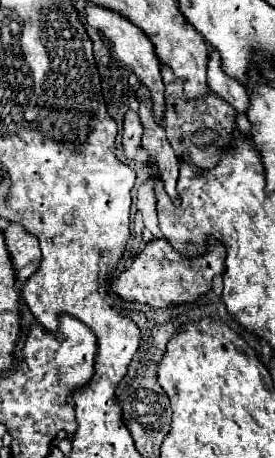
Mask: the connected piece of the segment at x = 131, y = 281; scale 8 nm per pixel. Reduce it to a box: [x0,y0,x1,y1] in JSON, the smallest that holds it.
[113,239,225,309]

